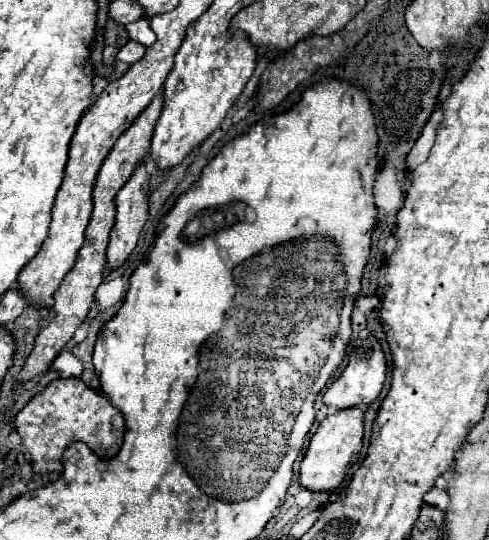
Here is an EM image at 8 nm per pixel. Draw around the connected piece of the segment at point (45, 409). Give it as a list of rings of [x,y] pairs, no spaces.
[[[70,377],[70,379],[56,379],[42,393],[38,393],[18,413],[18,417],[16,417],[16,431],[22,437],[22,445],[26,447],[26,451],[32,457],[34,473],[60,473],[62,471],[62,455],[74,441],[86,443],[100,459],[112,459],[120,451],[120,447],[122,447],[124,417],[122,417],[122,413],[116,407],[110,405],[110,401],[104,395],[92,391],[82,379]]]

